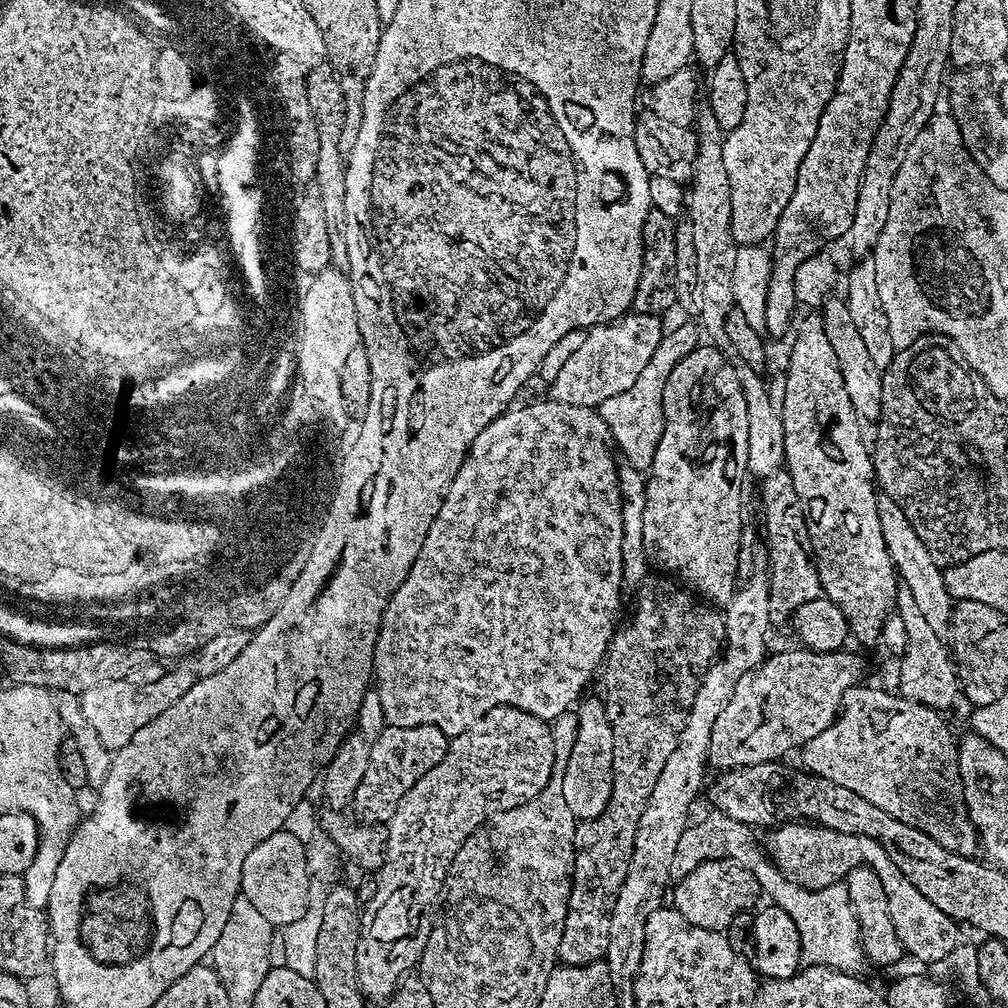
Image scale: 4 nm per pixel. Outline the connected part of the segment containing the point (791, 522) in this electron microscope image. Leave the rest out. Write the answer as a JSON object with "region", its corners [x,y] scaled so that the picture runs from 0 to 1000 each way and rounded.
{"region":[[[780,466],[757,475],[753,482],[754,496],[758,499],[758,524],[762,527],[762,548],[766,558],[766,594],[770,603],[780,601],[782,609],[786,609],[798,598],[815,591],[813,570],[802,531],[802,509],[794,491],[790,489],[790,479]]]}

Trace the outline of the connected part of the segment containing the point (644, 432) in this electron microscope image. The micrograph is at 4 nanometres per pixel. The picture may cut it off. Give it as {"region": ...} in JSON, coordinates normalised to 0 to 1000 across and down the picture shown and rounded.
{"region":[[[660,332],[653,347],[649,347],[649,355],[645,355],[641,367],[637,367],[633,379],[629,379],[625,387],[597,399],[593,406],[607,431],[610,443],[616,449],[619,447],[623,451],[622,459],[638,470],[646,465],[655,436],[659,433],[659,384],[669,363],[673,363],[673,359],[677,359],[677,355],[681,355],[688,344],[688,338]]]}

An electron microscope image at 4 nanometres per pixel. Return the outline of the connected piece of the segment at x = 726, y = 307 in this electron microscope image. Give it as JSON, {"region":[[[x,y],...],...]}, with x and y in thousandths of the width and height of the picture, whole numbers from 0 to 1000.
{"region":[[[700,105],[691,108],[688,130],[692,137],[687,177],[681,194],[681,216],[686,221],[688,246],[691,249],[692,281],[695,287],[696,308],[692,312],[701,331],[711,344],[721,342],[719,321],[722,312],[729,306],[728,268],[731,267],[733,243],[727,236],[724,212],[727,210],[724,195],[724,177],[721,176],[720,161],[717,160],[719,132],[709,120],[706,110]]]}

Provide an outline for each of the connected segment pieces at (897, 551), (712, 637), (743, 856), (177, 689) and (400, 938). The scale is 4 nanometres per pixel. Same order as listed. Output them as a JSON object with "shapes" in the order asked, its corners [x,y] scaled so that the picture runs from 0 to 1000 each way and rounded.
{"shapes":[[[[874,491],[870,495],[869,501],[875,522],[875,534],[879,538],[879,546],[883,550],[892,574],[903,585],[907,597],[911,597],[911,605],[918,610],[919,617],[931,628],[941,628],[944,621],[946,596],[944,590],[938,585],[935,564],[929,561],[927,554],[923,554],[923,546],[919,546],[919,542],[915,542],[915,535],[911,534],[911,530],[907,530],[907,522],[900,517],[899,510],[891,498]]],[[[659,575],[651,576],[647,583],[636,591],[627,620],[620,625],[619,631],[612,630],[608,634],[601,652],[601,662],[598,664],[600,667],[597,693],[606,727],[609,728],[607,792],[593,812],[580,813],[571,818],[567,882],[563,888],[563,906],[561,922],[558,923],[555,946],[555,951],[561,957],[569,960],[598,953],[603,947],[605,911],[609,907],[609,895],[613,895],[613,883],[617,883],[621,875],[637,804],[657,768],[657,760],[661,760],[661,752],[665,752],[669,740],[673,740],[673,732],[683,714],[683,704],[690,692],[692,673],[697,671],[703,659],[714,651],[720,635],[719,612],[714,607],[710,608],[709,602],[695,596],[690,597],[682,584]]],[[[706,804],[695,817],[684,816],[683,822],[673,834],[671,844],[672,862],[682,867],[689,864],[699,853],[719,852],[737,864],[745,867],[755,882],[766,888],[765,896],[780,903],[792,919],[794,942],[799,957],[807,960],[826,960],[832,964],[852,965],[853,959],[859,956],[857,936],[854,933],[853,915],[841,890],[840,880],[836,876],[824,877],[822,881],[797,881],[778,869],[778,864],[766,854],[759,838],[750,834],[751,826],[743,818],[728,815],[720,808]]],[[[175,657],[170,661],[172,663],[164,666],[157,677],[147,681],[130,680],[127,674],[110,675],[78,688],[85,716],[89,716],[93,724],[97,724],[106,742],[123,742],[125,736],[129,736],[129,732],[133,732],[133,728],[137,728],[137,724],[145,720],[145,716],[153,716],[153,712],[157,712],[161,704],[169,704],[169,700],[173,700],[173,696],[177,696],[177,692],[181,692],[181,688],[188,685],[188,681],[196,673],[193,662],[189,658],[187,660],[187,657]]],[[[494,700],[490,704],[483,706],[478,712],[474,712],[474,716],[470,716],[470,720],[466,720],[458,728],[447,731],[444,735],[444,743],[438,752],[438,756],[435,756],[435,760],[431,760],[431,764],[423,764],[423,768],[419,768],[419,772],[415,772],[415,776],[411,776],[411,780],[407,780],[407,784],[403,784],[403,789],[399,791],[399,796],[395,796],[395,804],[391,804],[388,813],[384,814],[385,834],[383,835],[383,855],[379,855],[376,865],[372,866],[371,869],[373,875],[371,892],[366,897],[360,898],[357,906],[357,930],[355,931],[353,949],[355,950],[355,978],[362,993],[369,995],[370,992],[371,995],[378,995],[377,997],[380,997],[382,994],[388,992],[393,981],[397,979],[402,969],[408,965],[405,963],[408,960],[410,963],[416,957],[419,946],[423,942],[423,935],[427,931],[427,923],[431,916],[431,910],[435,905],[435,898],[438,896],[441,885],[443,865],[451,855],[453,847],[458,843],[462,834],[489,812],[495,811],[502,805],[508,805],[512,801],[517,801],[519,798],[529,797],[535,791],[532,789],[547,776],[548,765],[551,763],[553,765],[553,762],[554,757],[550,744],[550,732],[548,731],[548,723],[545,715],[534,712],[517,702]]]]}

